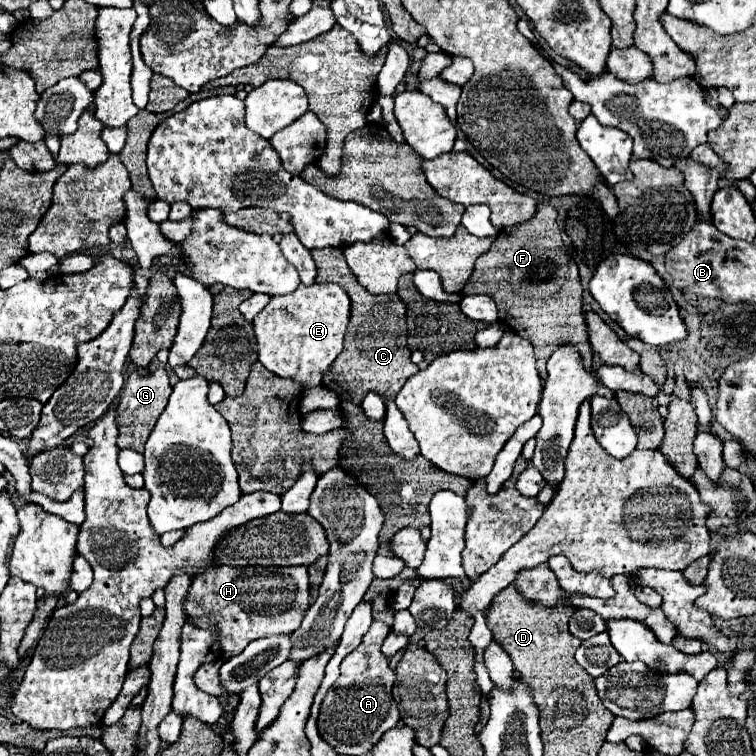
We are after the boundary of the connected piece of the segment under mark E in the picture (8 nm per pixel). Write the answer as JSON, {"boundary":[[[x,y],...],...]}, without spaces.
{"boundary":[[[336,283],[298,285],[290,295],[272,297],[254,319],[258,361],[278,377],[290,377],[304,389],[320,385],[322,373],[342,353],[344,333],[350,319],[350,299]]]}

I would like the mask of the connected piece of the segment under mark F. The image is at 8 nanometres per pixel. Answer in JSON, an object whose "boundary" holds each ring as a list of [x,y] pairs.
{"boundary":[[[536,205],[536,213],[530,221],[522,225],[514,225],[514,229],[502,229],[496,237],[496,243],[488,253],[478,257],[474,265],[474,273],[470,275],[468,283],[462,289],[462,295],[476,295],[486,293],[494,299],[498,307],[498,321],[528,339],[534,345],[536,351],[536,365],[542,379],[546,379],[546,361],[552,355],[554,347],[560,343],[574,343],[578,345],[578,351],[584,359],[584,367],[592,371],[592,349],[588,343],[588,331],[584,323],[584,311],[582,311],[582,285],[580,275],[574,259],[570,257],[566,245],[562,243],[560,229],[556,225],[556,211],[550,205]]]}

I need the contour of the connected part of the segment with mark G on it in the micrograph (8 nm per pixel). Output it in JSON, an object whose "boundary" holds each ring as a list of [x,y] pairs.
{"boundary":[[[156,369],[154,373],[146,373],[146,375],[134,371],[128,377],[128,381],[120,393],[118,407],[116,407],[116,425],[120,431],[118,447],[120,449],[134,449],[138,453],[144,453],[144,443],[146,443],[148,435],[152,433],[160,413],[164,411],[168,397],[170,397],[170,379],[168,379],[166,369]]]}

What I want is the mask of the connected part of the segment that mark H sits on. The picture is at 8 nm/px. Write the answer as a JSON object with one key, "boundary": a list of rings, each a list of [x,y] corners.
{"boundary":[[[218,565],[194,577],[184,601],[186,621],[216,631],[216,641],[226,657],[238,655],[254,639],[294,633],[308,607],[310,585],[306,567]]]}

